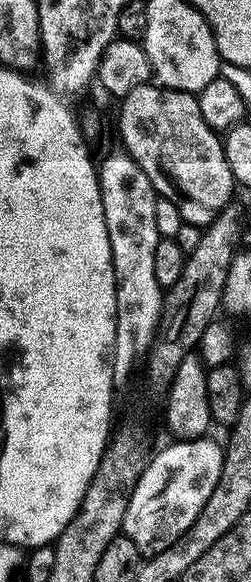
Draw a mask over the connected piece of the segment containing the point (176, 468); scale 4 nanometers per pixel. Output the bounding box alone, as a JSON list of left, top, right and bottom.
[123,436,225,554]

